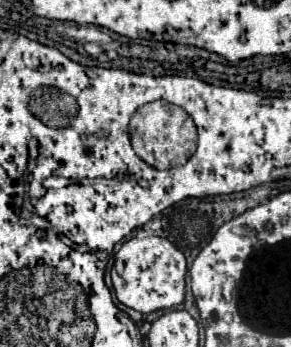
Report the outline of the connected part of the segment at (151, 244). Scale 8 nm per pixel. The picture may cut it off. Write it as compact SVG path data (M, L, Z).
M159 236L131 238L115 254L113 264L115 296L121 304L141 314L149 314L155 310L169 310L181 304L185 298L185 274L187 274L185 256L169 240Z

